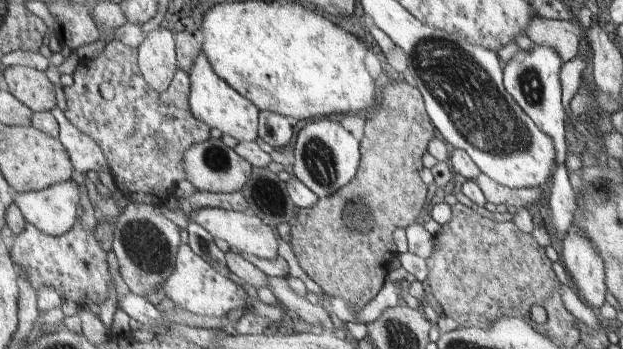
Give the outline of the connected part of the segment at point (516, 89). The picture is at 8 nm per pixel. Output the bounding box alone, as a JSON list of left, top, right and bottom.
[504,45,567,159]

